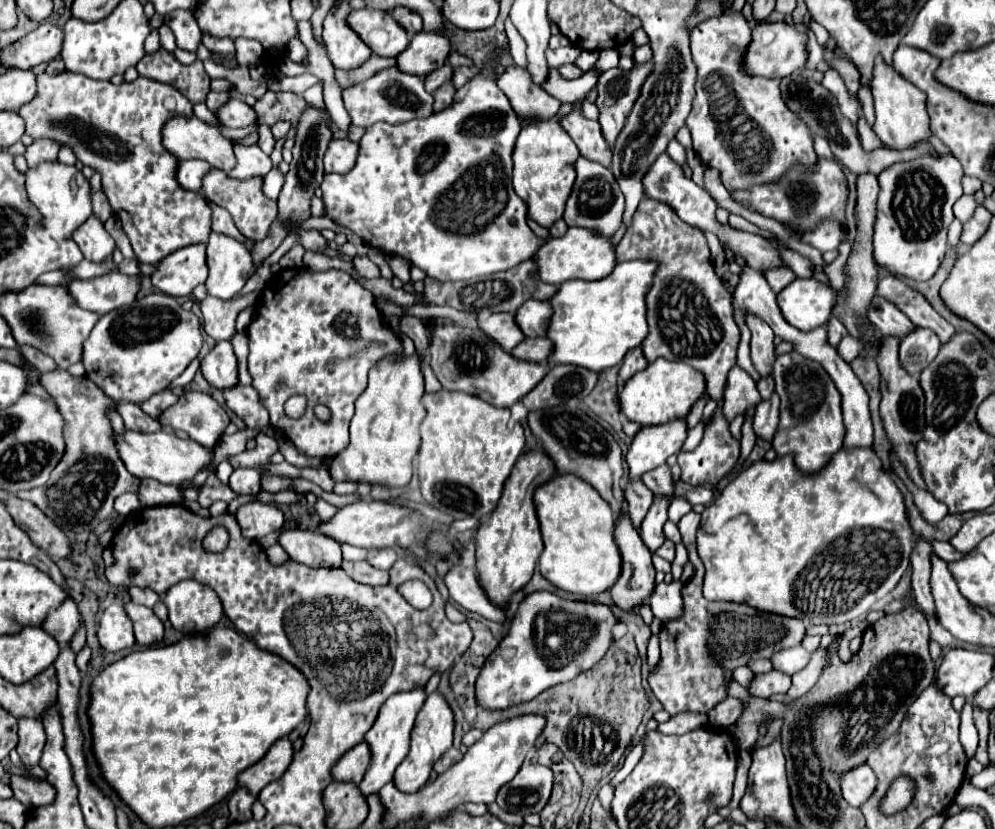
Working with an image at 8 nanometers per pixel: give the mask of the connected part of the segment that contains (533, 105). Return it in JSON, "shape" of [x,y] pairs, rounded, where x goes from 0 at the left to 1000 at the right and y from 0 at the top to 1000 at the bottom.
{"shape":[[[512,80],[499,97],[499,104],[508,111],[524,147],[556,142],[564,128],[560,118],[552,116],[548,109],[536,101],[530,84],[522,80]]]}

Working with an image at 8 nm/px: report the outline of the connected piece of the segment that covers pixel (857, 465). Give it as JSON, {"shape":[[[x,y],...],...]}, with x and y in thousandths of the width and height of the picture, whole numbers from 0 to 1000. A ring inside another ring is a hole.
{"shape":[[[845,540],[839,545],[833,557],[817,569],[809,572],[799,562],[799,548],[789,548],[781,550],[779,555],[761,555],[755,562],[747,565],[729,589],[727,593],[719,601],[717,610],[711,610],[707,618],[705,627],[705,639],[701,642],[701,661],[703,671],[709,680],[709,702],[707,702],[707,719],[711,724],[739,724],[739,726],[749,726],[761,736],[785,741],[785,743],[795,743],[803,745],[809,753],[831,753],[831,755],[845,755],[853,753],[857,745],[863,745],[865,741],[873,738],[875,731],[885,724],[889,717],[893,717],[908,690],[914,683],[914,671],[920,663],[920,659],[928,651],[926,644],[922,644],[916,632],[914,632],[914,620],[912,620],[912,608],[908,593],[902,589],[899,579],[895,572],[887,565],[887,557],[879,548],[877,540]]]}

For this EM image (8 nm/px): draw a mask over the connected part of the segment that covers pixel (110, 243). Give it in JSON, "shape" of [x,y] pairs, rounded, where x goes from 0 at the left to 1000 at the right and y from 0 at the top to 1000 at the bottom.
{"shape":[[[91,258],[91,263],[87,263],[79,277],[75,277],[73,290],[79,294],[85,311],[93,316],[110,311],[116,302],[116,290],[110,285],[110,280],[104,275],[104,268],[95,258]]]}

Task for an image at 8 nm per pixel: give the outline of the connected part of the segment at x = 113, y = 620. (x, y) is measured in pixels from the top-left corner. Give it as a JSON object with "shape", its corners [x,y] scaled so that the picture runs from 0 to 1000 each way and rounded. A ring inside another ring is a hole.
{"shape":[[[112,729],[99,750],[99,774],[106,784],[118,786],[136,777],[132,745],[122,729]]]}

